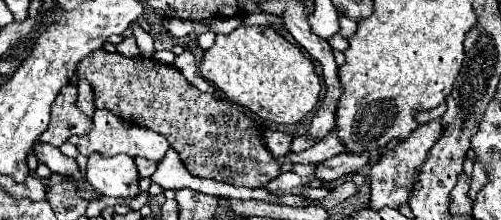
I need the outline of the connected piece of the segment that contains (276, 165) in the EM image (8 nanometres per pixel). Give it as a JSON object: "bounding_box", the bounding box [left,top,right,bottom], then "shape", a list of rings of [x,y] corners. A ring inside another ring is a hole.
{"bounding_box":[76,49,282,187],"shape":[[[96,49],[88,57],[84,57],[84,61],[80,61],[76,73],[84,75],[84,79],[92,85],[96,109],[112,109],[114,115],[118,115],[128,123],[148,127],[164,135],[170,147],[176,149],[176,153],[180,155],[188,173],[196,177],[208,177],[236,187],[264,187],[282,173],[280,161],[272,157],[270,149],[264,145],[264,131],[260,129],[260,125],[250,117],[246,117],[244,113],[236,111],[232,101],[216,99],[214,95],[202,93],[200,89],[190,85],[174,65],[164,65],[156,59],[144,59],[144,57],[130,59],[130,57],[122,57],[120,53],[108,53],[104,49]]]}

